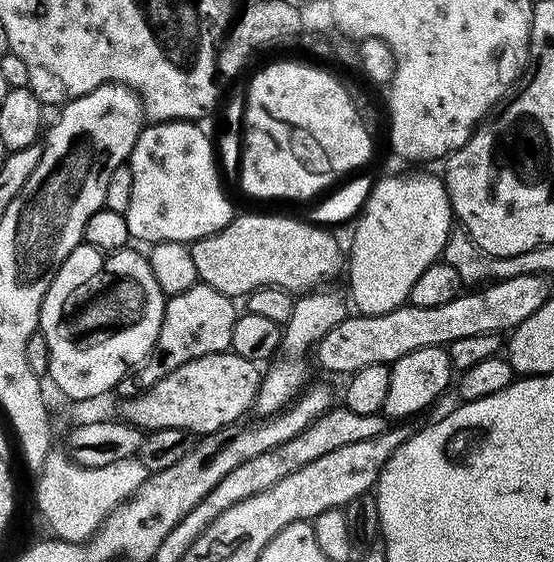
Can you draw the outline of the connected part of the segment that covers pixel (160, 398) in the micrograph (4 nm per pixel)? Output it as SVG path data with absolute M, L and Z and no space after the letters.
M230 350L205 354L196 360L177 366L169 374L154 381L140 396L131 396L118 405L118 415L148 433L161 428L181 430L188 434L210 434L230 428L255 404L261 372L256 361L246 360Z

